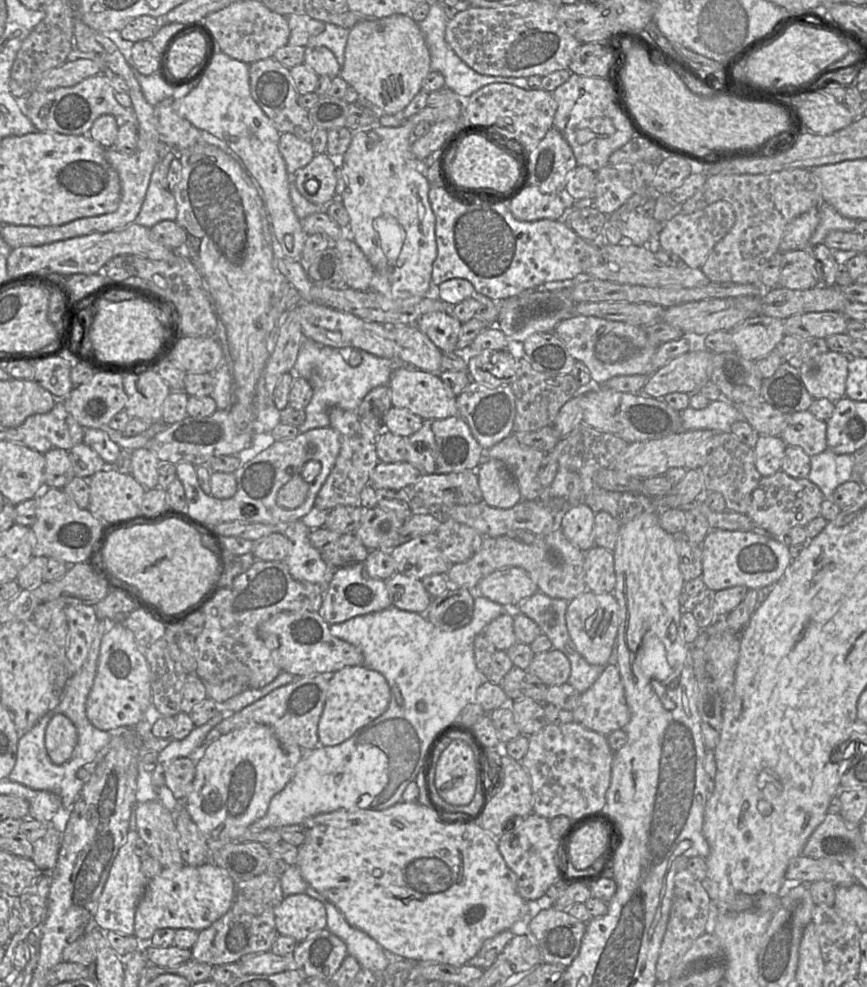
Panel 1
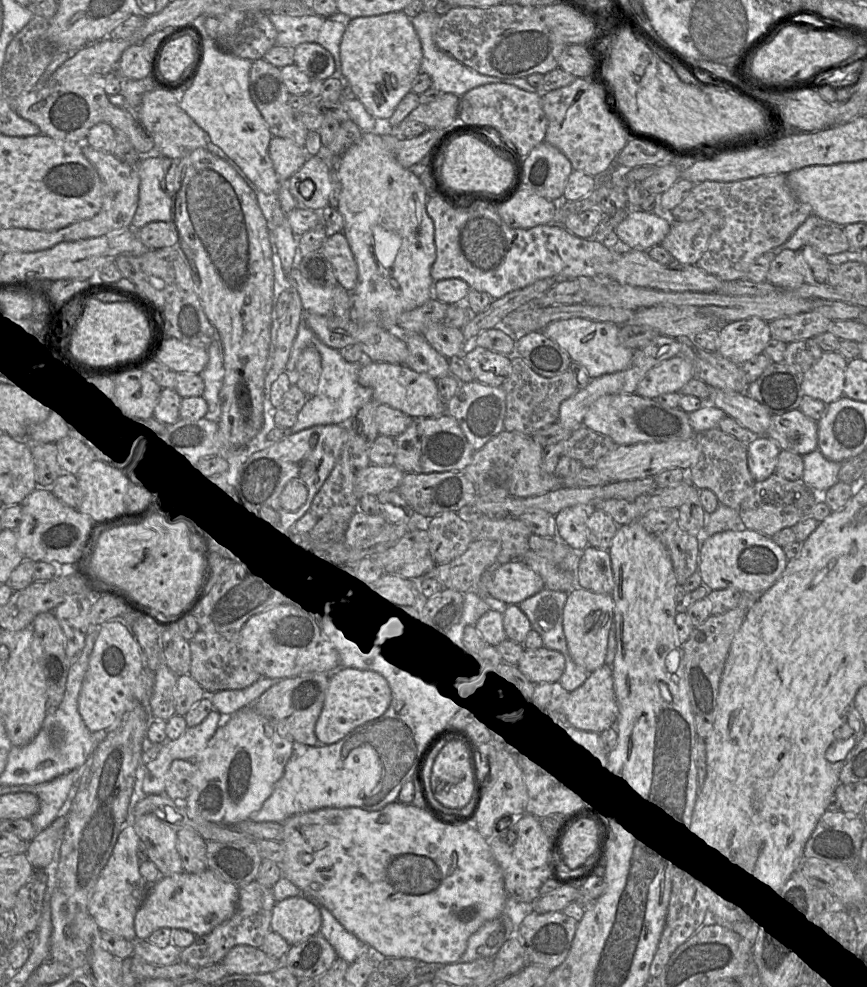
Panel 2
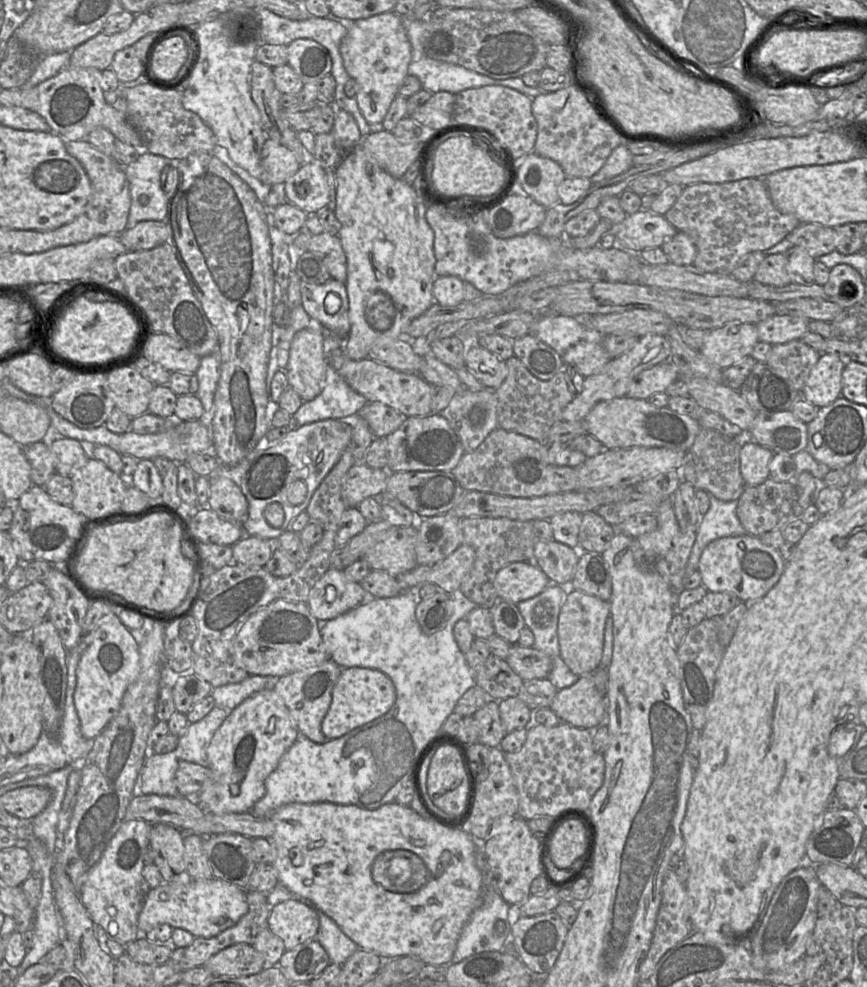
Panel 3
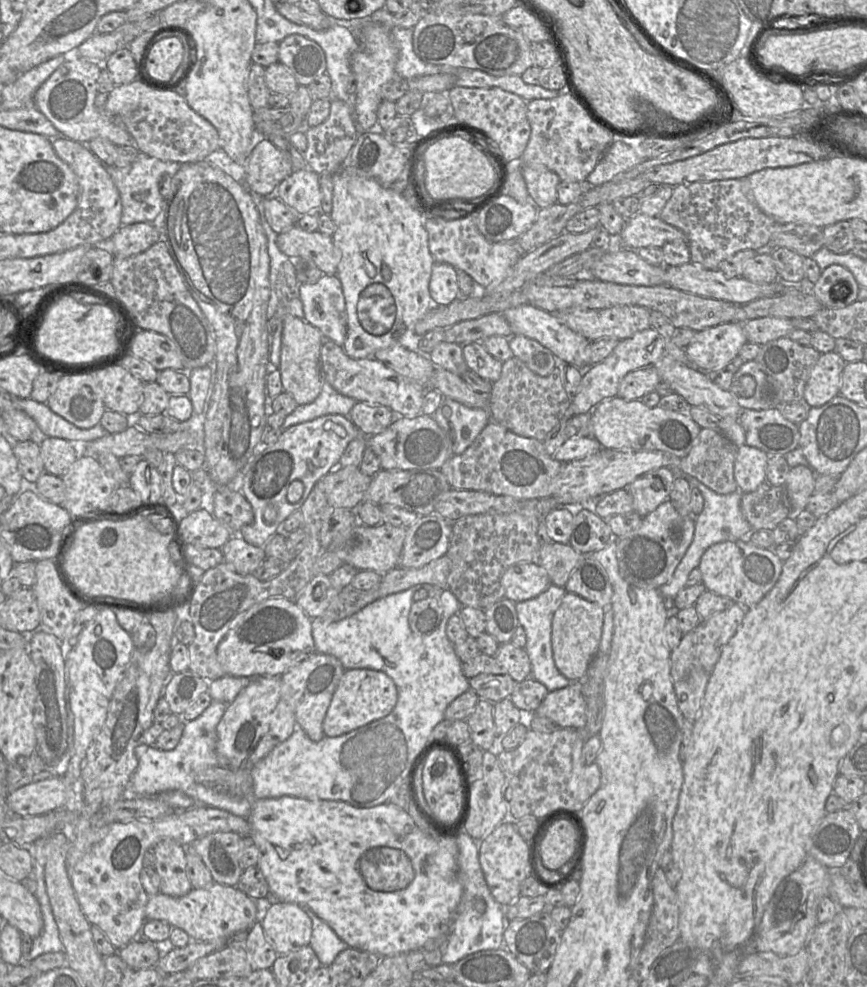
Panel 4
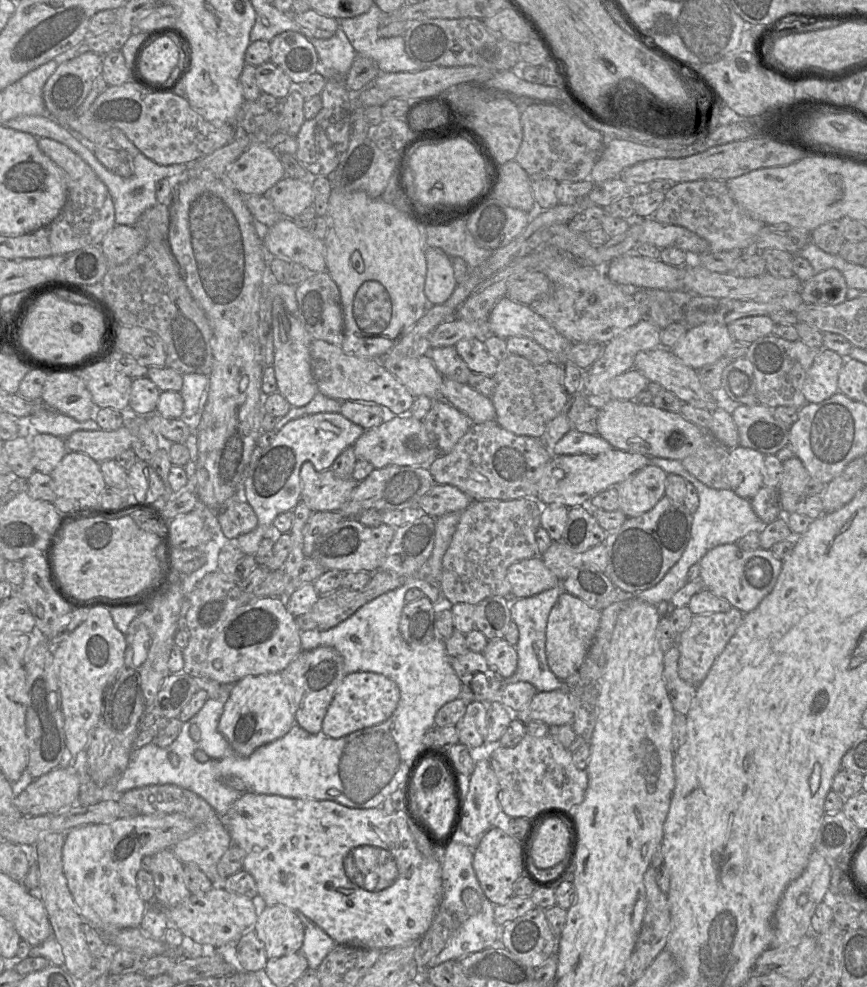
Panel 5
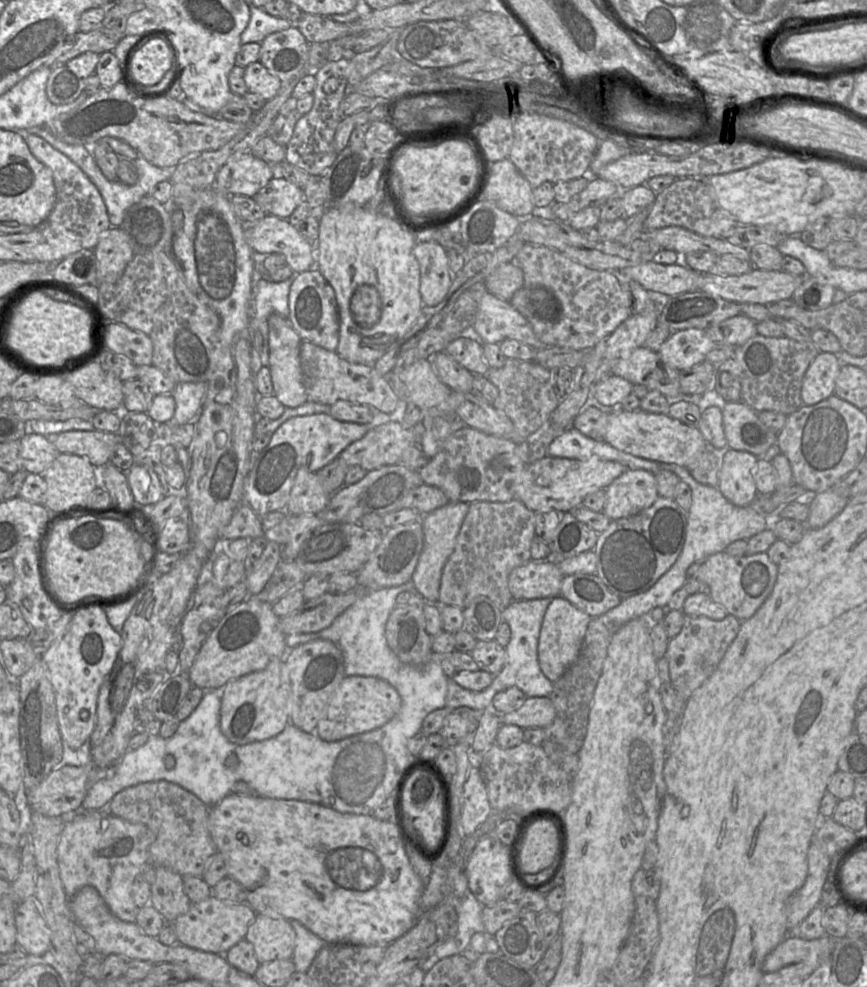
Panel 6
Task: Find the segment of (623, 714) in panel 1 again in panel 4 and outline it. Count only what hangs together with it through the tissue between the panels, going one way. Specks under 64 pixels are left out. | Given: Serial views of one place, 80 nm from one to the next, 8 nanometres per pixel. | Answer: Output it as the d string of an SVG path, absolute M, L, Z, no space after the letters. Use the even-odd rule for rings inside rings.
M571 681L567 687L548 692L534 714L548 718L561 728L583 728L587 714L580 682Z

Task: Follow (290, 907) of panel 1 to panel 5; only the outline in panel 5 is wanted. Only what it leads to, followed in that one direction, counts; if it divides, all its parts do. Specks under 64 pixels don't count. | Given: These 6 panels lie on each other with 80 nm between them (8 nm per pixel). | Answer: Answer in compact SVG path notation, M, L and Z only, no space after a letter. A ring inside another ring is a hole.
M285 905L267 906L252 927L264 944L268 959L293 954L304 940L304 926L298 912Z

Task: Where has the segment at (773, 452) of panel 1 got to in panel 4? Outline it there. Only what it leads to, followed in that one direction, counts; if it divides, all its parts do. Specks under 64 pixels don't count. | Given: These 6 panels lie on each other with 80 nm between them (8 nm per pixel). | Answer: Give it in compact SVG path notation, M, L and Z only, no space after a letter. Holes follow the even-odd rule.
M746 444L737 448L734 462L734 478L742 493L753 492L766 481L769 455Z

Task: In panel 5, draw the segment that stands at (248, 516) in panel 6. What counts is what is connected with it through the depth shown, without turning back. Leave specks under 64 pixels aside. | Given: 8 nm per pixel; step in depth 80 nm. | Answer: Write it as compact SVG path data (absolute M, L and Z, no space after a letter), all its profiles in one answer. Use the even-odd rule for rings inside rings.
M236 494L217 511L217 518L228 539L237 539L258 526L258 518L252 507L245 500L239 500Z

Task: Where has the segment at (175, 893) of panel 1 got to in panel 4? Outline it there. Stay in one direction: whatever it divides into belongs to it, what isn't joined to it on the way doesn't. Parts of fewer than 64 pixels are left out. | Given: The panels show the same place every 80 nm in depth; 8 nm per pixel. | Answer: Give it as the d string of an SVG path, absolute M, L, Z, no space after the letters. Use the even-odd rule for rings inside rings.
M213 882L210 886L191 889L181 897L162 893L150 896L145 910L146 919L167 922L171 927L184 930L194 941L229 940L239 932L248 931L256 921L259 912L251 897L236 886Z

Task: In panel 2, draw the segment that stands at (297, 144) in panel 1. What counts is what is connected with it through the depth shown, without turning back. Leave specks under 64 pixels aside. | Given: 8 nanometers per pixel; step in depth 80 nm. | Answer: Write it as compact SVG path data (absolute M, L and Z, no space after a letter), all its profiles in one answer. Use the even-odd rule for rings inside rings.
M272 137L268 153L281 182L287 182L309 157L304 147L298 146L290 139L281 137Z

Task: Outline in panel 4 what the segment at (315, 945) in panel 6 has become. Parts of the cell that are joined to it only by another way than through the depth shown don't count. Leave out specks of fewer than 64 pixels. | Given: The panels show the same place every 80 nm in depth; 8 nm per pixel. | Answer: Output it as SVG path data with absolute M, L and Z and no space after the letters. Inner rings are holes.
M298 905L301 906L312 921L312 935L309 946L314 950L321 962L321 966L328 967L333 963L337 955L349 946L307 905Z

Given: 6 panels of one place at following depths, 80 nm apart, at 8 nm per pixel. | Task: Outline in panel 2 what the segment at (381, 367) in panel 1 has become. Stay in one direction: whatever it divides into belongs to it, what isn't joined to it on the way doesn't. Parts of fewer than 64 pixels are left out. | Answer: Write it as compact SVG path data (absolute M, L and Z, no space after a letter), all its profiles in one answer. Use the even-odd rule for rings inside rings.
M303 309L303 318L300 322L296 338L291 348L290 356L289 356L289 359L286 364L286 368L285 368L286 372L292 372L296 369L296 365L297 365L300 355L309 346L314 346L318 350L321 356L322 373L320 376L317 393L311 396L307 400L303 408L297 414L297 421L295 425L292 427L293 433L302 431L304 429L307 429L307 428L310 428L316 425L347 424L350 421L350 419L355 416L358 409L363 404L367 403L368 401L374 398L373 390L369 387L362 386L358 382L358 371L363 365L372 361L370 357L367 354L364 354L364 356L362 356L358 362L351 363L351 362L346 361L343 356L343 353L340 350L334 349L324 344L322 341L318 339L318 337L307 326L304 320L304 309Z

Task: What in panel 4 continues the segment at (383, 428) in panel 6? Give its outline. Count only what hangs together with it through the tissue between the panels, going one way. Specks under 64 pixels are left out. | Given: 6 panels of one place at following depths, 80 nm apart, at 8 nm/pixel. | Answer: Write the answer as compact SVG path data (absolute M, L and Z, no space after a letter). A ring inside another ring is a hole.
M424 414L396 419L384 431L367 437L367 446L380 459L382 470L440 469L454 455L451 438Z

